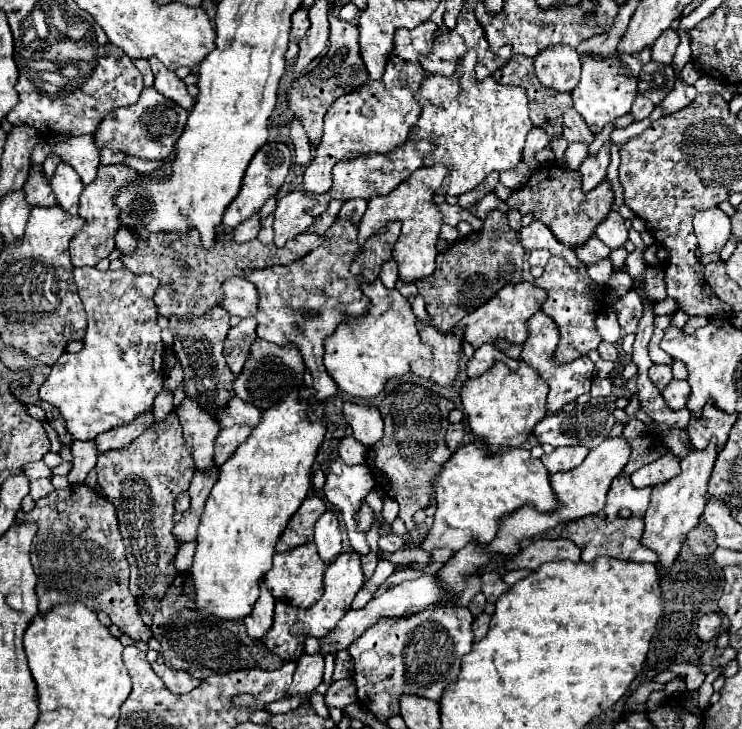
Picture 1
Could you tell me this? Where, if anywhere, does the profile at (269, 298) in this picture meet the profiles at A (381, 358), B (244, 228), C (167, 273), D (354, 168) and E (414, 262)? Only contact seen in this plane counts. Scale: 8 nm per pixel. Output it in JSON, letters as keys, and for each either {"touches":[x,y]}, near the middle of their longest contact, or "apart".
{"A":{"touches":[339,323]},"B":"apart","C":{"touches":[314,248]},"D":{"touches":[356,198]},"E":{"touches":[378,230]}}

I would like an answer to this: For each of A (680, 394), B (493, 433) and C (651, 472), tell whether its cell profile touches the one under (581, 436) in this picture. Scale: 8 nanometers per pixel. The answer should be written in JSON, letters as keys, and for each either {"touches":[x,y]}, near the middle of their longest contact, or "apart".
{"A":"apart","B":{"touches":[538,422]},"C":"apart"}

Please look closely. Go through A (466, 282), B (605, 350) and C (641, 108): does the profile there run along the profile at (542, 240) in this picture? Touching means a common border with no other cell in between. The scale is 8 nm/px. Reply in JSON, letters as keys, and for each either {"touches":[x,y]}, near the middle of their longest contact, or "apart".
{"A":{"touches":[520,242]},"B":"apart","C":"apart"}

